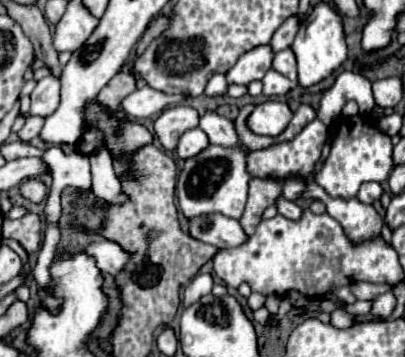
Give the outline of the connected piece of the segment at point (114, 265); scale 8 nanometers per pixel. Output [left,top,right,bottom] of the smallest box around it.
[84,242,128,276]

